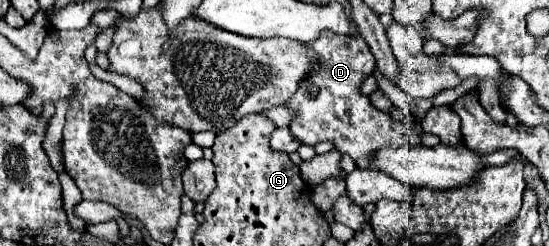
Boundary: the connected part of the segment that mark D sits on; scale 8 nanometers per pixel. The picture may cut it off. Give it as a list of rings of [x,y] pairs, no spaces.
[[[325,30],[321,38],[305,44],[319,58],[305,80],[301,80],[297,92],[287,100],[287,108],[295,112],[289,130],[307,146],[319,142],[333,142],[339,152],[349,154],[357,168],[369,168],[369,156],[385,146],[397,148],[405,142],[419,142],[419,136],[403,122],[393,122],[391,116],[379,112],[369,96],[361,94],[361,82],[373,74],[375,58],[361,36],[339,36]]]

